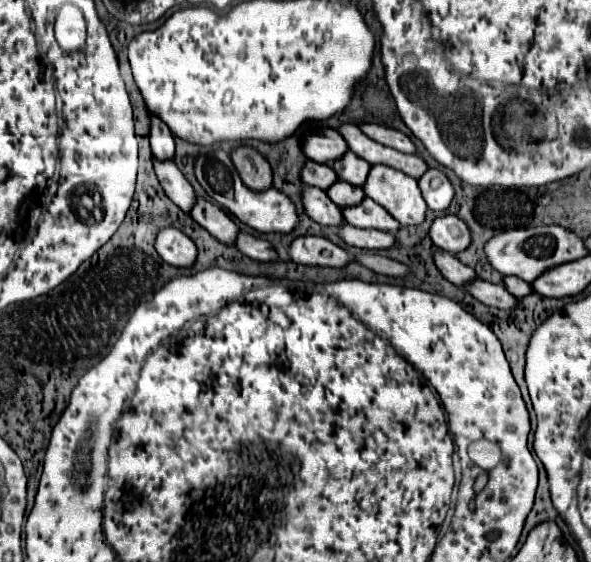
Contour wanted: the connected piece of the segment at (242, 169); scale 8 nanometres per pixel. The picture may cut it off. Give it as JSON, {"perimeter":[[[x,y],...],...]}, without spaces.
{"perimeter":[[[241,146],[241,148],[233,150],[231,160],[247,188],[259,192],[259,190],[267,190],[273,184],[271,166],[257,150],[253,150],[249,146]]]}

